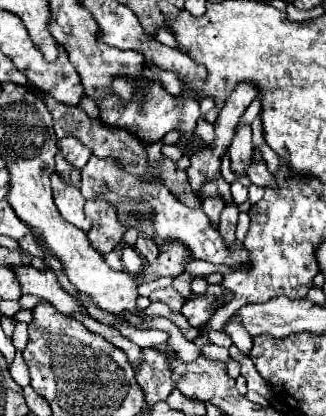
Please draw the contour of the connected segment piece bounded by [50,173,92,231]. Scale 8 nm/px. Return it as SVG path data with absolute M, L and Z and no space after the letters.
M52 173L52 193L54 193L54 203L60 211L60 215L80 227L82 231L90 229L90 219L84 215L84 197L80 195L80 189L74 187L72 183L66 183L58 173Z

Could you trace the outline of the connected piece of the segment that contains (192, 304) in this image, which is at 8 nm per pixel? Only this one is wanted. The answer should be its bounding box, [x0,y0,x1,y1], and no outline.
[182,295,216,327]

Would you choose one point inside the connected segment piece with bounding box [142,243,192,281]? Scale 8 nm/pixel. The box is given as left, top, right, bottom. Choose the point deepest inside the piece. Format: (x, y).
(172, 259)

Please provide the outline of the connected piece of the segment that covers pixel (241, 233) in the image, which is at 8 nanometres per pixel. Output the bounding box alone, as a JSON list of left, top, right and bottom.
[236,212,250,243]

